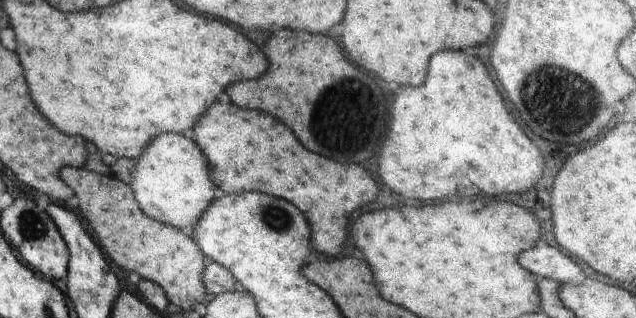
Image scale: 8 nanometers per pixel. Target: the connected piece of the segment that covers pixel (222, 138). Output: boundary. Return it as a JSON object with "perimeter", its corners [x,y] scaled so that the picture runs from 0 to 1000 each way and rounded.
{"perimeter":[[[335,327],[303,409],[313,472],[325,494],[325,535],[332,547],[338,594],[346,601],[347,613],[360,604],[420,604],[420,616],[439,616],[454,629],[476,667],[476,679],[483,679],[483,704],[489,704],[492,742],[487,742],[487,780],[492,792],[502,789],[516,808],[536,805],[539,761],[546,742],[549,673],[564,648],[590,629],[590,566],[574,528],[561,516],[524,509],[508,491],[489,484],[467,447],[467,434],[448,390],[442,390],[423,358],[404,346],[382,346],[369,327]]]}

